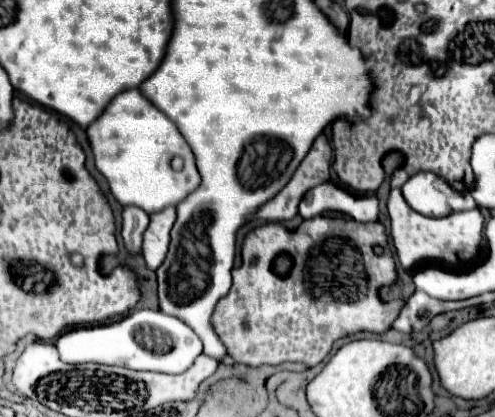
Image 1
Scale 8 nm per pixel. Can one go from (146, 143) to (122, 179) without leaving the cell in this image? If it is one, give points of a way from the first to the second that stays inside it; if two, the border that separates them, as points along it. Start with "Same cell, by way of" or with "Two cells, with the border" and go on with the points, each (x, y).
Same cell, by way of (136, 162)

